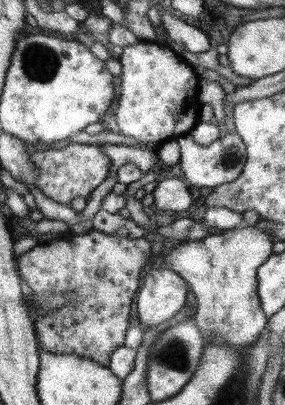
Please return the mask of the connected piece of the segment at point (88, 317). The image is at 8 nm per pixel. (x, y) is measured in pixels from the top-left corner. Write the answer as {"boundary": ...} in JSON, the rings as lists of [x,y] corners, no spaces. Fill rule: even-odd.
{"boundary":[[[90,230],[86,235],[71,233],[63,239],[53,240],[53,243],[37,244],[29,251],[16,258],[18,273],[26,290],[35,295],[45,293],[61,293],[67,295],[67,304],[43,310],[33,311],[34,329],[37,329],[37,339],[43,350],[53,353],[69,353],[85,356],[101,366],[108,367],[111,353],[124,345],[126,331],[129,328],[129,313],[133,297],[139,289],[139,279],[143,266],[150,261],[151,245],[147,239],[137,237],[120,237],[106,235],[101,231]]]}

